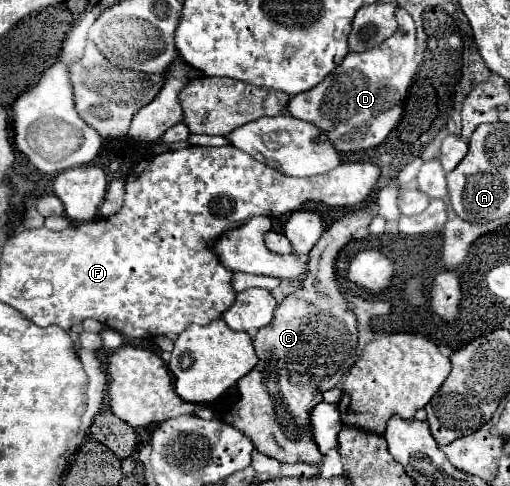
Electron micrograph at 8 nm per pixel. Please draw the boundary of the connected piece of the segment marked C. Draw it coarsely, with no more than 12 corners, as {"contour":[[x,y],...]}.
{"contour":[[379,206],[335,220],[305,284],[253,338],[225,420],[261,454],[317,464],[309,414],[357,362],[335,260]]}

